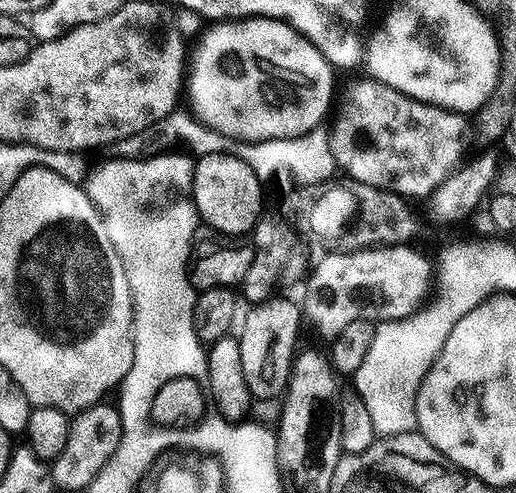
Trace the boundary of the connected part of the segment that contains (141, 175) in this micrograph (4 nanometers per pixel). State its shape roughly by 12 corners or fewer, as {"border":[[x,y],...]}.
{"border":[[192,157],[87,173],[139,311],[119,417],[150,421],[207,348],[187,276],[201,224]]}

